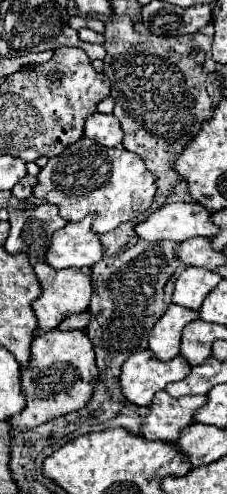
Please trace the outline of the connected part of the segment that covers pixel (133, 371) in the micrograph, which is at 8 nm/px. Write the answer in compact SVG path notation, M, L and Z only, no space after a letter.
M146 348L142 352L134 352L124 364L120 372L120 388L128 402L136 406L150 406L152 396L158 390L164 390L166 384L178 382L186 378L190 372L190 364L176 356L168 362L160 362Z

